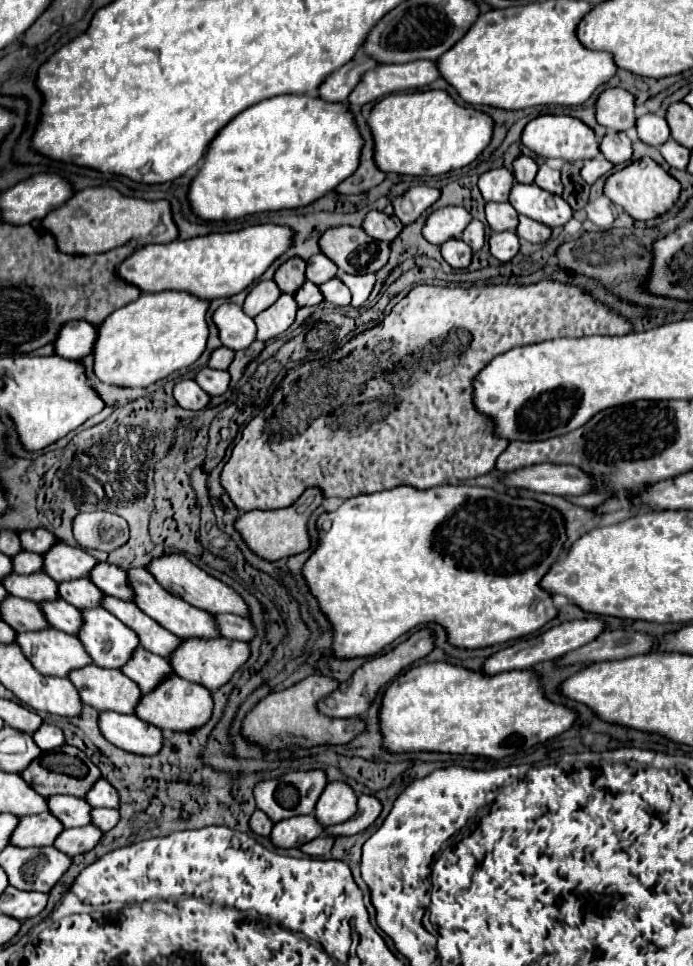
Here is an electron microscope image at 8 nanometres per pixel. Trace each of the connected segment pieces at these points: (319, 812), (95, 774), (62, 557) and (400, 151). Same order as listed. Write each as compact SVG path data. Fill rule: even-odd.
M334 780L324 788L324 792L316 804L314 816L318 818L318 822L324 828L342 824L356 814L356 810L358 810L356 802L358 802L358 798L356 798L354 788L342 780Z
M62 746L60 748L62 752L68 754L70 750L70 756L74 754L76 758L80 758L86 766L88 766L88 774L84 778L72 778L72 776L66 776L66 774L58 774L58 772L52 772L48 768L42 766L42 760L34 760L24 772L20 772L20 776L24 776L24 780L38 792L42 794L44 798L50 798L54 794L70 794L70 796L78 796L78 798L84 798L88 794L88 790L92 788L92 784L102 776L100 770L94 766L94 762L82 752L82 750L74 750L72 746Z
M58 542L56 548L52 548L48 556L44 556L46 574L52 576L56 582L90 578L90 572L96 564L98 562L94 556L90 556L82 548L68 546L64 542Z
M446 90L390 94L374 106L368 124L374 134L380 170L410 176L436 176L464 168L494 138L494 120L474 106L458 104Z

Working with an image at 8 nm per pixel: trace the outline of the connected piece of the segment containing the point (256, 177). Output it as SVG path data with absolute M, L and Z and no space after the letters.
M282 94L262 100L236 116L210 144L202 170L190 184L190 204L202 220L234 220L254 212L308 206L336 190L360 164L364 138L346 102L326 102L320 96Z

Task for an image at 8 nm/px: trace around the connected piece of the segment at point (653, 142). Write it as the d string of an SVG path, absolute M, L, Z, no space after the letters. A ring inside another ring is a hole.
M646 114L640 116L636 122L638 138L650 146L660 148L668 138L670 138L670 126L662 116L656 114Z

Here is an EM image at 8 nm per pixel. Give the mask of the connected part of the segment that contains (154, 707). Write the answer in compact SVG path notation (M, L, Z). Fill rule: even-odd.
M170 676L168 680L164 680L164 684L160 684L160 688L156 688L156 692L144 694L136 708L136 716L140 716L144 722L174 732L192 732L196 728L202 728L212 718L212 712L214 712L212 692L180 676Z

